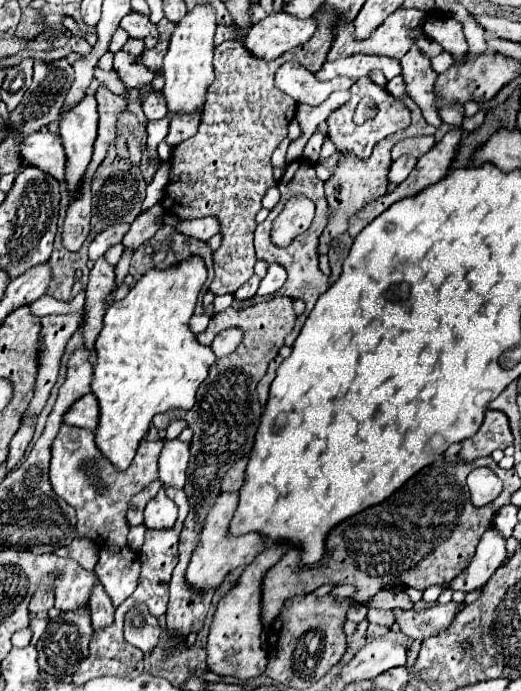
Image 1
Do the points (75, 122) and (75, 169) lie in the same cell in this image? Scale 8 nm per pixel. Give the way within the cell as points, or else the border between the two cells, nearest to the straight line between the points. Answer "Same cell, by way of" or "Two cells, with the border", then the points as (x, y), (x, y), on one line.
Same cell, by way of (78, 160)

